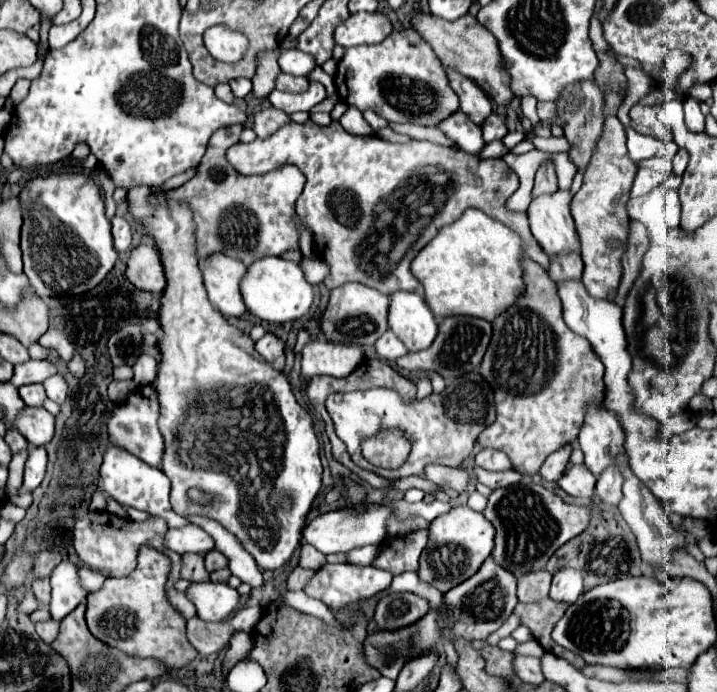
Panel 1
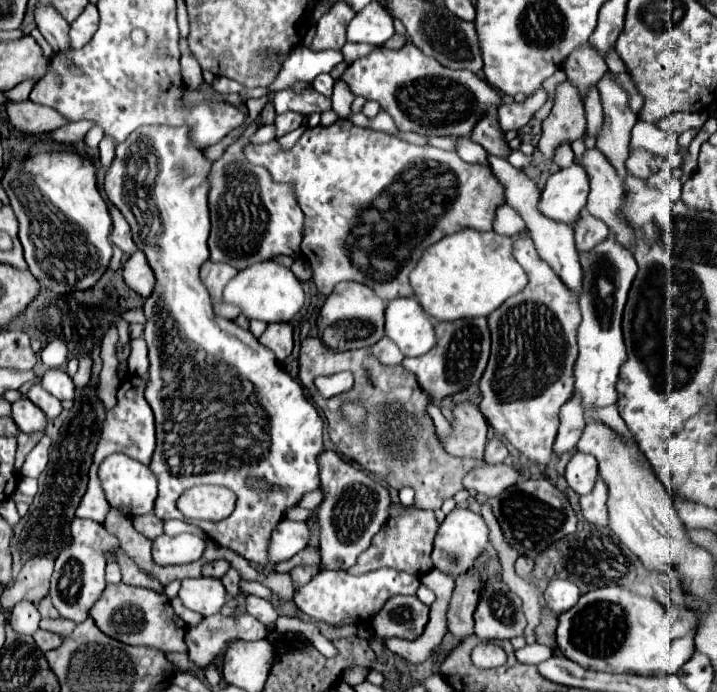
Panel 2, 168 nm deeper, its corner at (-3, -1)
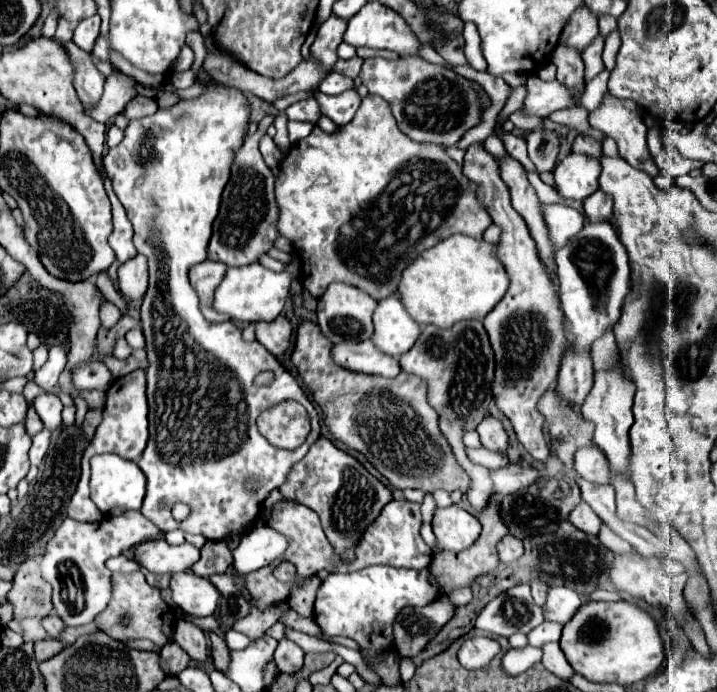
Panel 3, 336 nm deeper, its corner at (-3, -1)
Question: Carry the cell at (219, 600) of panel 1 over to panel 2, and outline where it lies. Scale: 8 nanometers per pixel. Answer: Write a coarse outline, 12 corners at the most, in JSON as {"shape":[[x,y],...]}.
{"shape":[[219,578],[183,580],[179,598],[203,616],[221,612]]}

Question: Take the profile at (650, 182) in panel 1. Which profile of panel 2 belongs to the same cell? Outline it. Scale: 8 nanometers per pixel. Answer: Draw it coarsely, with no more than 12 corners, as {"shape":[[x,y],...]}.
{"shape":[[631,150],[625,166],[631,176],[647,180],[659,172],[655,158]]}

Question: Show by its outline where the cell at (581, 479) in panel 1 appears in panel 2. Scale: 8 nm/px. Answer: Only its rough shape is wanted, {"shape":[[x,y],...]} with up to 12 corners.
{"shape":[[577,452],[565,480],[577,494],[589,494],[597,480],[597,458]]}

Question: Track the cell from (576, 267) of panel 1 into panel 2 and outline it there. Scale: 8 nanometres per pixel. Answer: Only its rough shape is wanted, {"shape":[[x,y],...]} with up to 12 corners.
{"shape":[[583,212],[575,222],[575,248],[593,250],[607,236],[607,226]]}

